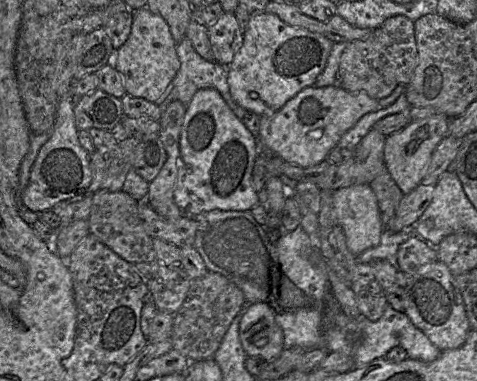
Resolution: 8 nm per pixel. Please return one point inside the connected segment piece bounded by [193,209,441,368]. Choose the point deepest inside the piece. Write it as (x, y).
(281, 274)

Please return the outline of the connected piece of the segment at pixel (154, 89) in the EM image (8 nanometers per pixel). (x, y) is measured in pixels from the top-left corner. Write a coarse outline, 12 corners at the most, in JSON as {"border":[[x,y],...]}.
{"border":[[133,11],[113,67],[155,103],[180,69],[167,22]]}

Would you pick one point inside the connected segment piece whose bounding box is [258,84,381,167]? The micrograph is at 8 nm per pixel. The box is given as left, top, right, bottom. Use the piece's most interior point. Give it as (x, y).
(307, 127)

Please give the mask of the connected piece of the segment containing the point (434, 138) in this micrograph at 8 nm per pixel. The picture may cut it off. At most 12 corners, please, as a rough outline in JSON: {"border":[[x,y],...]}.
{"border":[[438,113],[386,137],[385,165],[404,195],[421,184],[450,119]]}

